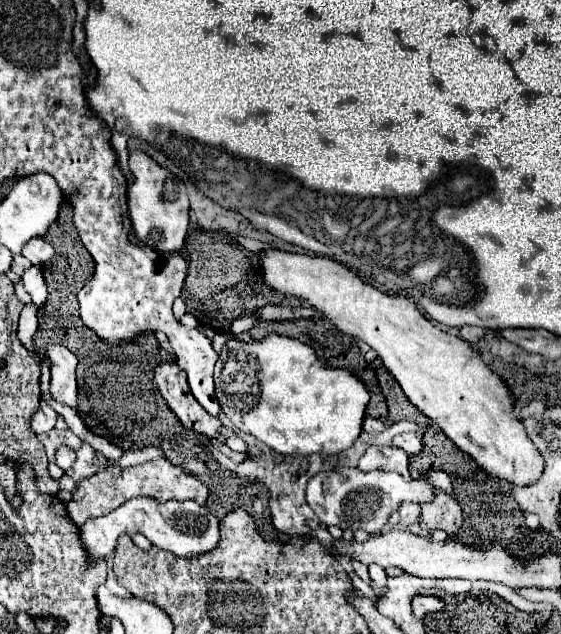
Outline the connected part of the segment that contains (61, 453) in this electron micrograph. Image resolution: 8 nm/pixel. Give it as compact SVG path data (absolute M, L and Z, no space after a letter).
M60 445L60 447L56 449L56 463L58 463L58 467L68 469L74 461L76 461L76 453L74 453L70 447Z

